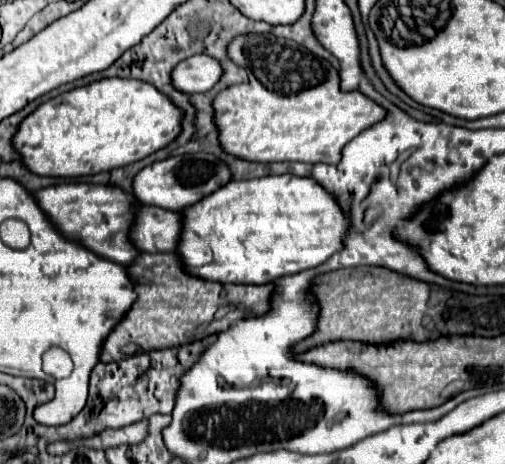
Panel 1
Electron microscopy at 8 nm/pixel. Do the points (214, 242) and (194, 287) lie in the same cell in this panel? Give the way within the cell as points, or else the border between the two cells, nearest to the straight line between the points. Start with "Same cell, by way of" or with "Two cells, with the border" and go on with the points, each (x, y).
Two cells, with the border (177, 251), (188, 273), (204, 277), (205, 280), (220, 282)

